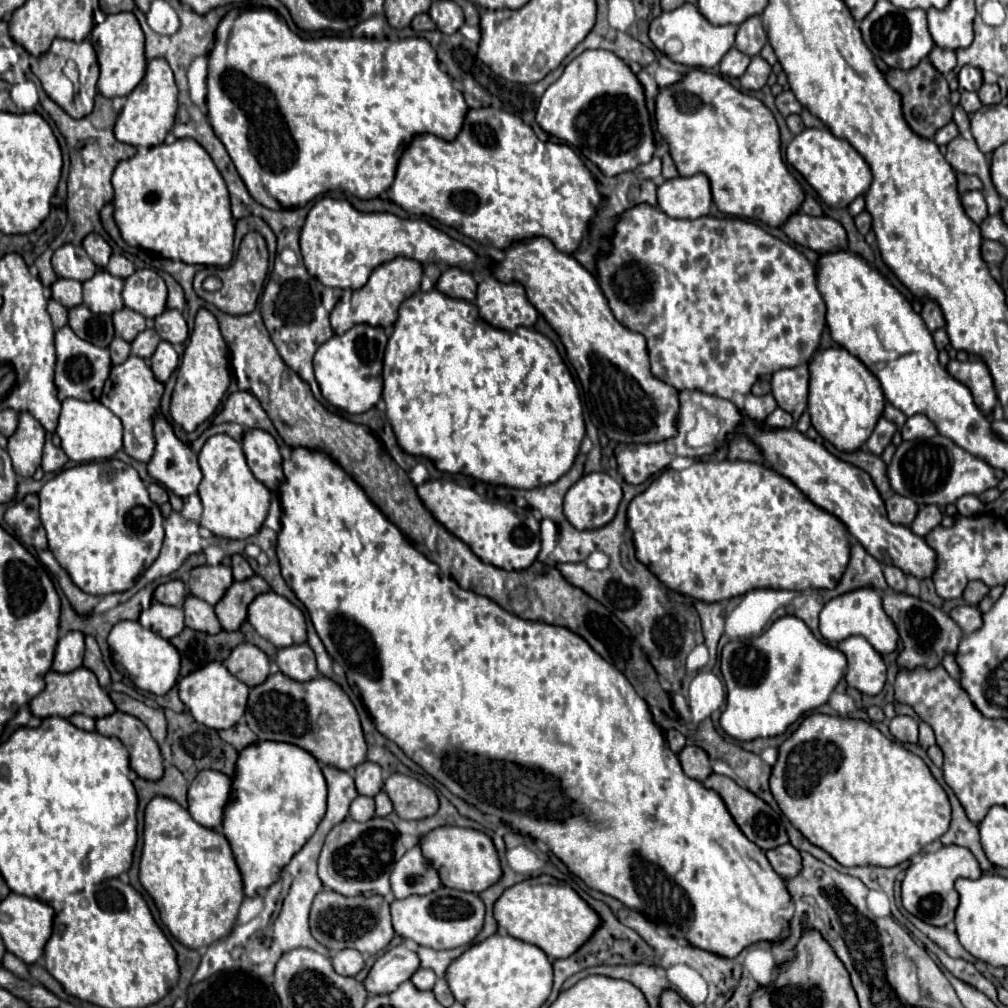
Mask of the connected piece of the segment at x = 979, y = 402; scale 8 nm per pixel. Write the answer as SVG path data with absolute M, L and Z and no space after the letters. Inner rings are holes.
M951 360L947 364L947 372L963 382L975 400L975 406L983 412L983 414L991 414L993 408L997 406L997 394L993 388L993 378L989 374L989 368L985 366L985 362L975 360L975 362L959 362L959 360Z

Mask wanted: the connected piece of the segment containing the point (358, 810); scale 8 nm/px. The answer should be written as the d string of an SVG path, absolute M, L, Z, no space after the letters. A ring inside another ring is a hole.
M357 796L351 802L351 806L349 806L349 816L347 818L363 822L363 820L369 820L373 814L375 814L375 802L373 802L373 798L369 798L369 796Z

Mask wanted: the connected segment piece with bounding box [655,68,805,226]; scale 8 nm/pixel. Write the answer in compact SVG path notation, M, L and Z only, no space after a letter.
M693 68L679 82L659 88L659 94L655 98L655 120L659 134L669 144L669 154L675 160L679 174L707 174L711 182L713 202L723 214L745 220L761 220L769 226L781 226L789 214L799 210L805 194L783 164L777 120L761 100L735 90L721 76L715 76L701 68Z

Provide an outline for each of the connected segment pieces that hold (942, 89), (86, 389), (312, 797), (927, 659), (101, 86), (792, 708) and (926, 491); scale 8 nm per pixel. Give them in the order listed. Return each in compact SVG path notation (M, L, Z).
M925 58L921 60L913 70L889 70L885 74L889 86L893 86L901 98L903 98L903 116L911 130L919 134L921 138L933 138L935 132L951 122L953 106L949 102L949 86L947 80L931 66L931 62Z
M63 326L55 332L55 350L57 350L57 364L55 364L55 386L57 398L63 402L65 398L77 400L99 400L103 384L111 370L111 356L107 348L97 348L91 342L81 340L69 326Z
M263 740L239 752L239 758L235 762L231 798L223 814L221 832L229 840L233 856L237 860L245 896L253 898L261 888L267 890L271 884L275 884L275 880L279 880L279 872L291 862L291 858L303 848L303 844L317 830L321 818L325 816L325 806L327 806L327 784L323 780L323 772L317 760L307 750L295 744Z
M887 592L883 596L883 608L899 632L901 648L897 656L897 666L901 670L915 670L915 668L931 670L943 664L945 654L953 654L953 656L957 654L957 648L963 640L963 630L941 608L923 602L921 598L899 592Z
M131 12L109 14L103 24L95 25L91 32L91 44L95 46L100 66L100 76L97 82L99 94L107 98L127 96L145 76L145 38L137 18Z
M795 616L775 620L759 638L733 640L721 652L721 674L727 686L727 706L721 728L737 740L783 734L805 712L825 704L847 668L843 652L817 640Z
M937 434L929 440L903 442L897 448L897 452L889 464L887 474L891 480L891 488L897 494L915 500L919 506L953 504L957 498L961 498L965 494L981 494L989 488L995 488L1001 482L1001 478L1005 476L1003 470L993 468L983 458L969 454L967 450L959 448L953 440L949 440L941 434Z

